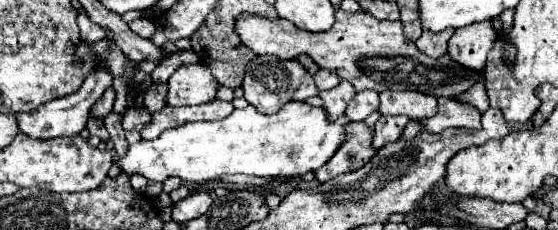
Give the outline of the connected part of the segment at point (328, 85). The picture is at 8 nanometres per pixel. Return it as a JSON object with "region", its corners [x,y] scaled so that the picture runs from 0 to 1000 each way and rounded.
{"region":[[[572,304],[561,339],[565,339],[565,365],[572,391],[593,391],[597,374],[604,374],[611,357],[611,339],[604,322],[593,322],[593,304]]]}

